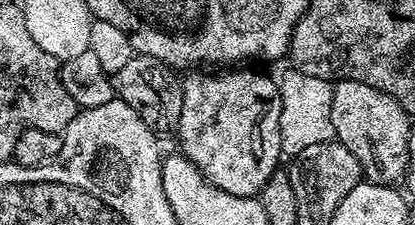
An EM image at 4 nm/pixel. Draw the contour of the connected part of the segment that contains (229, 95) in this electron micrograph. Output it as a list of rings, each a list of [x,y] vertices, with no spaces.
[[[246,67],[243,73],[234,73],[238,71],[194,71],[189,74],[190,78],[182,81],[182,110],[180,111],[180,123],[176,130],[176,138],[182,144],[180,149],[181,156],[190,160],[190,164],[202,173],[201,180],[205,181],[207,186],[228,191],[230,197],[252,197],[257,198],[267,183],[270,182],[270,176],[279,168],[278,160],[283,160],[284,154],[280,147],[280,107],[282,106],[282,91],[277,80],[273,81],[270,77],[265,77],[262,73],[253,73],[253,68]]]

